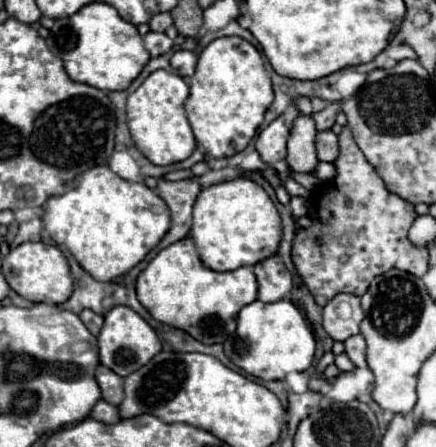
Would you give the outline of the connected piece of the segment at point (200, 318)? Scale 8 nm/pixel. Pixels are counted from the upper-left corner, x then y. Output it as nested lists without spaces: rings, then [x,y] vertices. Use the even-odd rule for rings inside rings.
[[[192,238],[176,242],[158,252],[158,256],[140,272],[136,280],[140,304],[162,324],[186,330],[204,344],[220,344],[236,330],[236,316],[242,306],[258,296],[258,284],[250,266],[232,272],[214,272],[202,264]]]

